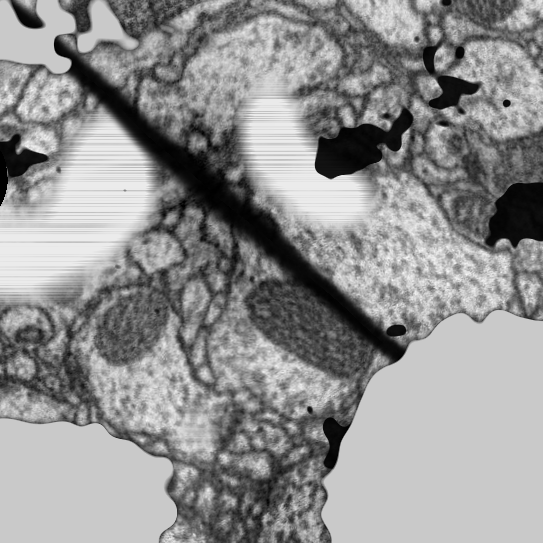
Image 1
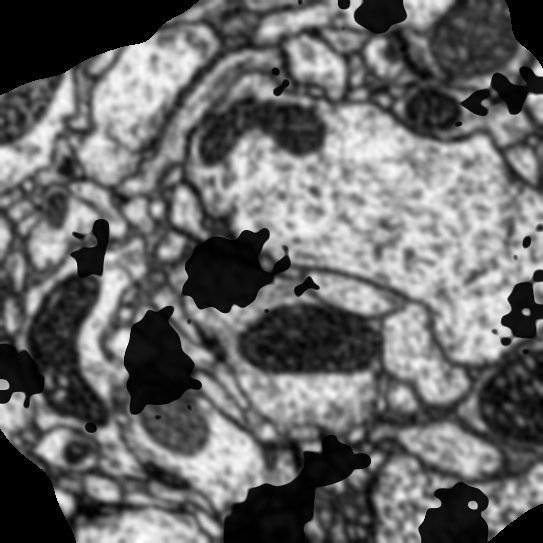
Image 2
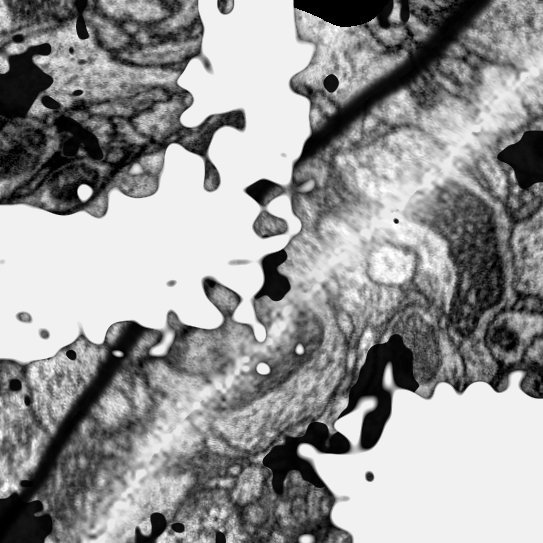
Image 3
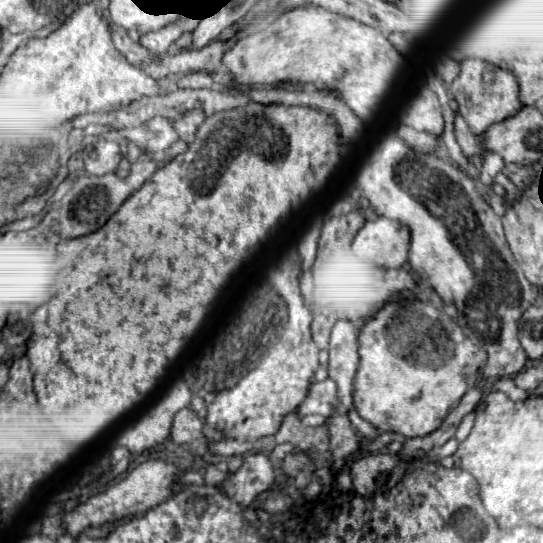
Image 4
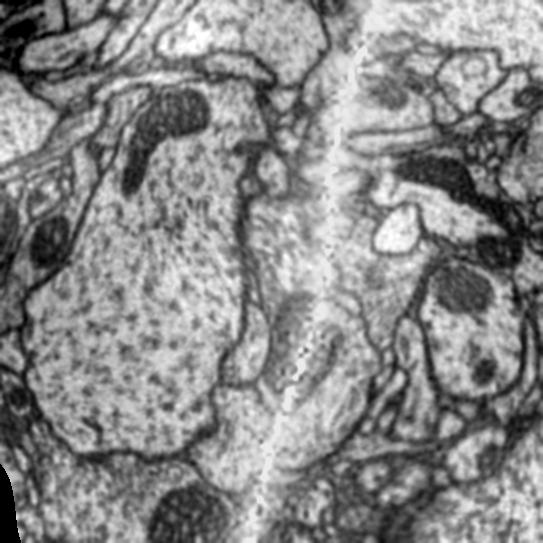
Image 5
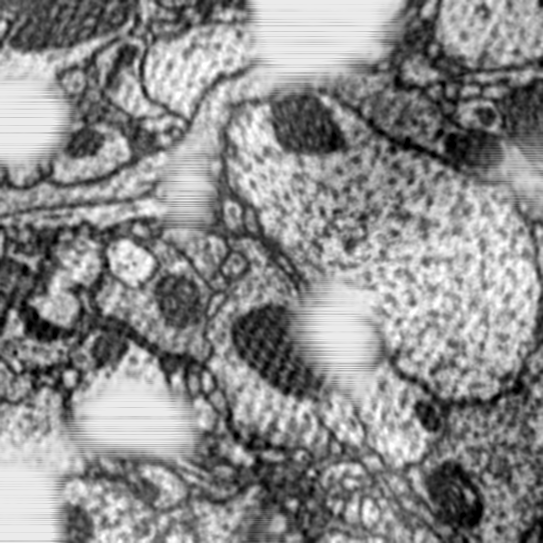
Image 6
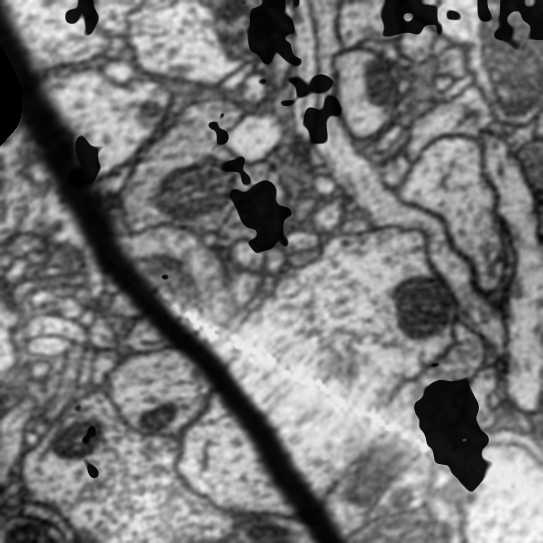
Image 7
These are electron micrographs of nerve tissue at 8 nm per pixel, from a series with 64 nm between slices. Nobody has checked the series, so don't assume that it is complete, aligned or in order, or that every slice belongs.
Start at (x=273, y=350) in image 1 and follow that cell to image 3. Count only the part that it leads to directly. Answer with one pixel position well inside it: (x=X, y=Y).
(x=278, y=374)

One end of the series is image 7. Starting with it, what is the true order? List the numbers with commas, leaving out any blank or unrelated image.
7, 6, 5, 4, 3, 2, 1

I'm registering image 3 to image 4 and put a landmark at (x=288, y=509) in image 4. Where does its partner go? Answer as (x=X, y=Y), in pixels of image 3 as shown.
(x=272, y=526)

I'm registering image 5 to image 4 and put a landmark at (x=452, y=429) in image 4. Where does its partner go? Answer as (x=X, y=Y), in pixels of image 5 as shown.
(x=532, y=364)

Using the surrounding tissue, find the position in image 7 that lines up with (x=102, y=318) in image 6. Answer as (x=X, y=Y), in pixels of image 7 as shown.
(x=191, y=107)

